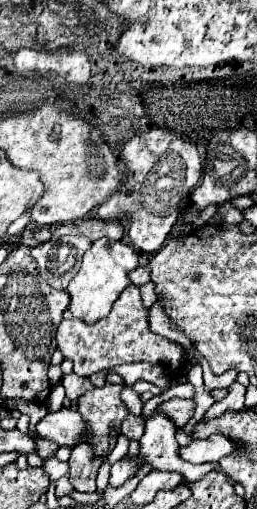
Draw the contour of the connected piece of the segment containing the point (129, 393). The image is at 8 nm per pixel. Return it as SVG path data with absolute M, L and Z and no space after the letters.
M125 386L123 392L121 393L121 399L127 406L130 414L134 416L141 416L144 404L132 387Z

